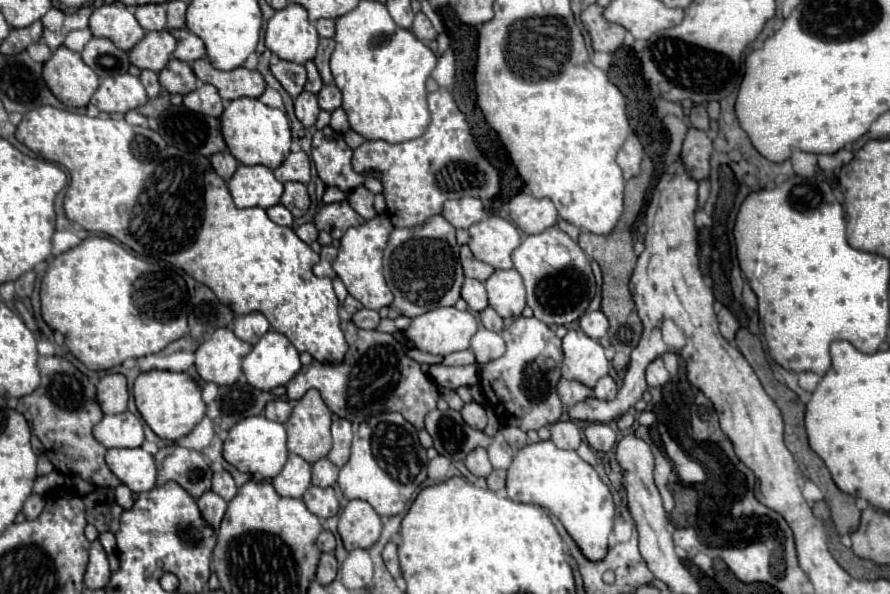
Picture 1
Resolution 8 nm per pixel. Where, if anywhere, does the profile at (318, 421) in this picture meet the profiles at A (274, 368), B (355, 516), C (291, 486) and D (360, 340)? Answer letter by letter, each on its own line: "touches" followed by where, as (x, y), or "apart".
A: apart
B: apart
C: touches (301, 457)
D: touches (321, 397)

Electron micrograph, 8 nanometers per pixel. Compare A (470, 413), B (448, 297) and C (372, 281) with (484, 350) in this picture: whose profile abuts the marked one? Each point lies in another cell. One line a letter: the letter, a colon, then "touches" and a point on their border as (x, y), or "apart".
A: apart
B: apart
C: apart

